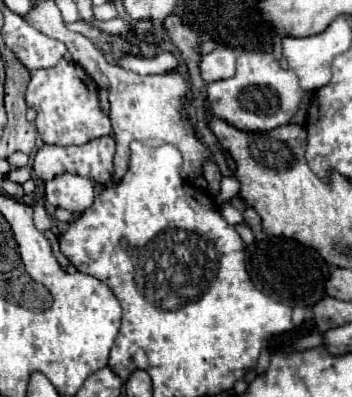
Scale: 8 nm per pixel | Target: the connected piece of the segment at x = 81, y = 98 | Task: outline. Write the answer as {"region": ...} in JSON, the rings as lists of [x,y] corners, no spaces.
{"region":[[[61,59],[55,67],[33,71],[25,91],[25,101],[31,109],[37,111],[35,125],[39,137],[47,145],[85,145],[93,139],[111,135],[111,123],[109,117],[101,111],[95,81],[81,65],[67,59]]]}

